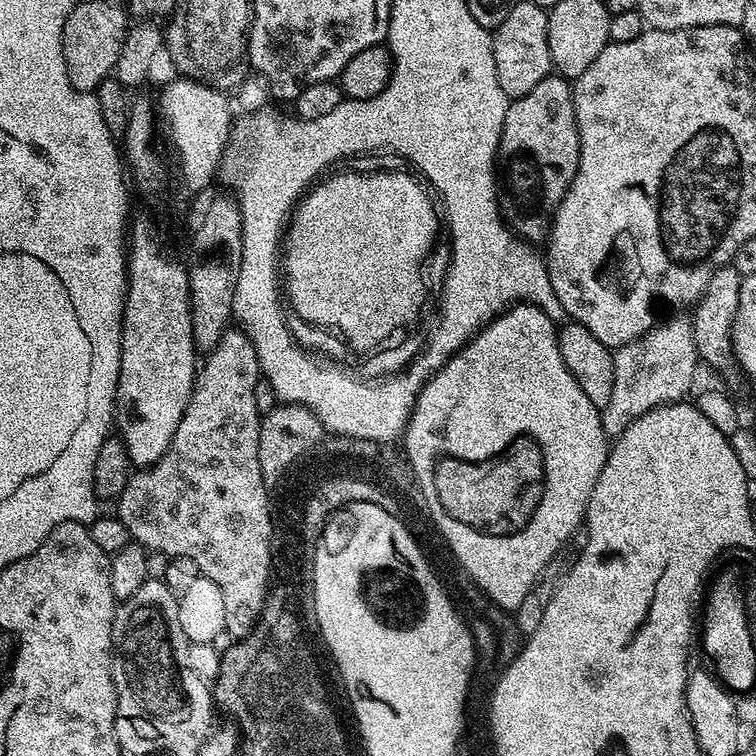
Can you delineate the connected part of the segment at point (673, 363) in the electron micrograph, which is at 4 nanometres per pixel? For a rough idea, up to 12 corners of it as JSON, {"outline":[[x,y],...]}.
{"outline":[[687,315],[615,349],[600,414],[621,436],[642,414],[683,401],[696,380]]}

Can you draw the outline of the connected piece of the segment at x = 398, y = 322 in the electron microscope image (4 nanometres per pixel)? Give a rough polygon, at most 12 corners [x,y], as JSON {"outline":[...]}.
{"outline":[[408,172],[312,188],[297,317],[371,353],[424,308],[436,208]]}

